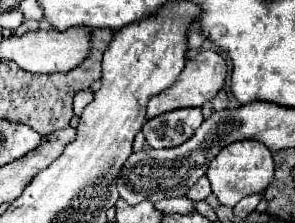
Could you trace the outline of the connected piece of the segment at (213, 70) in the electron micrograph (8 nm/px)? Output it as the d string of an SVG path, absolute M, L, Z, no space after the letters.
M200 51L194 59L186 61L184 71L182 71L182 75L178 75L174 85L170 85L166 91L162 91L160 95L156 95L148 101L148 119L174 111L174 109L180 109L180 107L202 107L204 101L212 99L224 87L226 71L228 71L228 67L226 67L226 61L222 55L218 55L216 51Z

